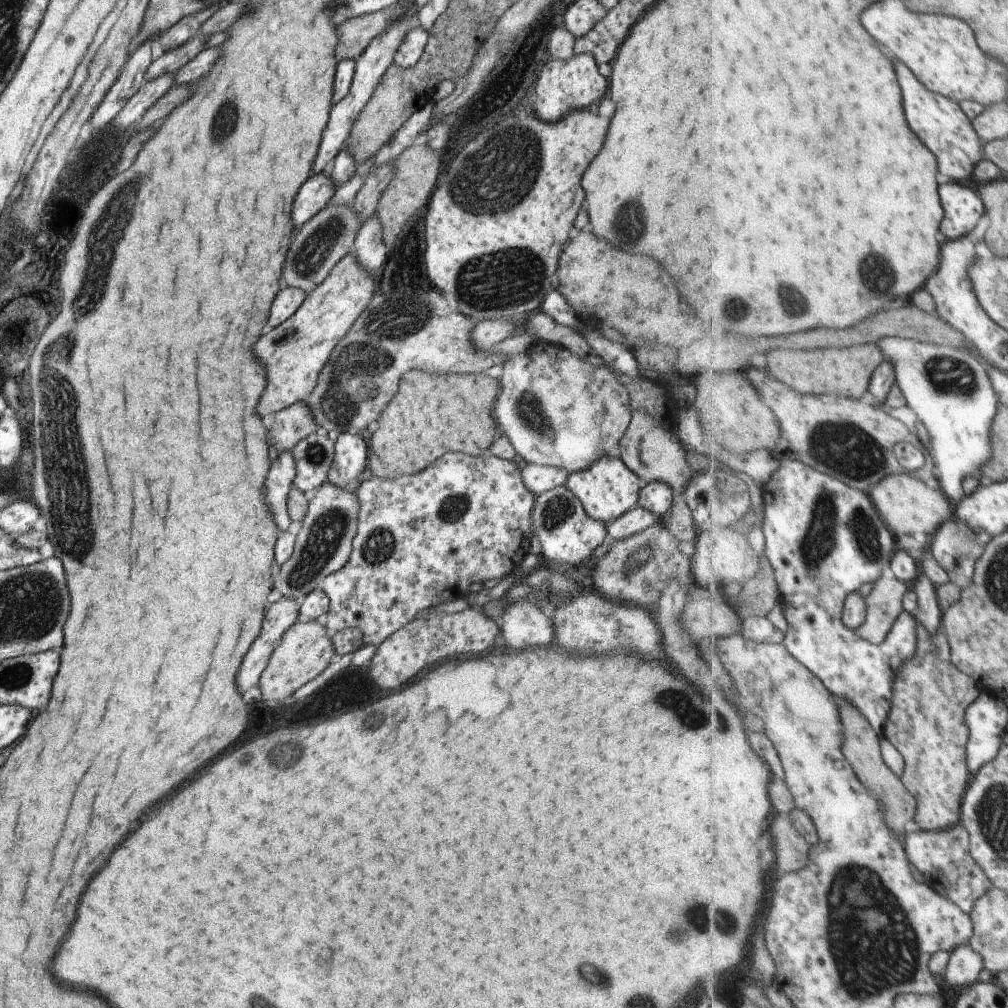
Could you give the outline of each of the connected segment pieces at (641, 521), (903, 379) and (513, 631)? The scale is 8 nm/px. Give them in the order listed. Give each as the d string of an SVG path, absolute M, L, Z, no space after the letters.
M635 504L631 509L627 510L621 516L618 516L616 520L606 528L609 540L623 540L623 538L629 538L637 532L649 528L657 522L655 514L643 510L639 504Z
M883 336L874 342L879 346L885 360L893 364L895 382L903 391L907 405L927 428L931 455L935 458L935 466L939 469L939 489L955 505L958 504L963 497L962 480L969 476L982 480L983 466L993 458L991 428L999 408L999 395L993 388L989 365L964 346L955 349L946 347L944 344L927 344L917 342L913 338L901 338L901 336Z
M527 598L508 603L496 621L503 642L515 650L527 646L545 646L555 638L549 614Z

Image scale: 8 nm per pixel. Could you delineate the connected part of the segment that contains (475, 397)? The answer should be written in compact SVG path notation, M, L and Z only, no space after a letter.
M410 370L403 374L401 380L399 380L399 390L397 394L393 396L393 400L385 406L381 416L377 420L377 429L369 434L369 447L367 447L366 464L369 466L372 474L375 476L385 477L397 477L399 474L419 472L421 468L429 466L431 462L435 462L445 452L463 452L463 454L469 454L469 456L483 455L483 450L487 452L491 443L494 441L495 426L493 426L493 420L491 420L491 410L493 408L495 399L497 398L499 388L499 381L489 375L483 376L479 373L479 378L475 378L473 374L465 376L465 378L449 378L449 376L427 376L427 374L421 374L421 370Z

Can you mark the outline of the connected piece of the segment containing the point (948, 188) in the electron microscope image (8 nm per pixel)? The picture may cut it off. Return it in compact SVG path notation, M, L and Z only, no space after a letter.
M950 181L939 188L946 217L942 231L946 240L957 240L973 232L985 214L986 204L971 186Z

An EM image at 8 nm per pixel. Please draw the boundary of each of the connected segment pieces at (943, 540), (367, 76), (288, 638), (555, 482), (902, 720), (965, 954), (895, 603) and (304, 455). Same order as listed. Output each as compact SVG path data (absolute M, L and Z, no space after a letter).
M954 517L930 540L933 556L961 589L973 582L976 562L985 552L985 545L972 543L975 538L977 532Z
M412 1L411 6L409 6L407 10L403 10L403 12L399 12L395 18L391 18L389 26L387 26L381 34L373 36L366 44L365 48L363 48L361 54L353 60L355 66L353 66L353 76L347 94L345 94L337 104L333 104L333 106L330 107L327 124L325 128L323 128L321 144L319 144L319 150L317 150L317 156L315 156L315 162L313 162L313 166L311 166L309 176L315 176L315 174L319 174L319 172L329 170L332 165L331 162L333 158L335 158L335 154L339 152L339 148L341 148L348 139L353 123L356 121L359 112L361 112L361 108L363 108L367 100L369 100L373 89L377 86L377 83L381 80L387 68L391 66L395 51L399 48L399 44L401 44L405 32L409 30L406 24L407 21L412 19L413 16L417 17L418 11L418 4Z
M297 621L292 624L289 630L281 635L269 656L265 670L259 676L261 700L277 703L291 696L297 688L325 670L333 653L333 646L325 634L321 621L305 621L304 623Z
M528 463L520 469L523 486L535 497L542 492L565 484L568 473L563 468Z
M915 615L919 624L917 654L899 670L885 737L904 757L902 781L918 800L914 820L923 830L937 831L962 822L963 796L971 783L965 754L971 736L966 712L981 696L982 687L967 672L961 672L961 668L955 666L944 626L937 634L929 634L925 624L921 624Z
M970 945L960 946L951 952L947 972L942 979L957 990L959 987L975 984L983 968L985 968L985 960L975 948Z
M883 574L866 596L867 616L857 634L871 644L883 644L893 626L902 620L903 598L910 588L899 578Z
M322 430L311 432L290 450L295 462L292 486L302 493L315 490L327 481L333 458L334 436Z

